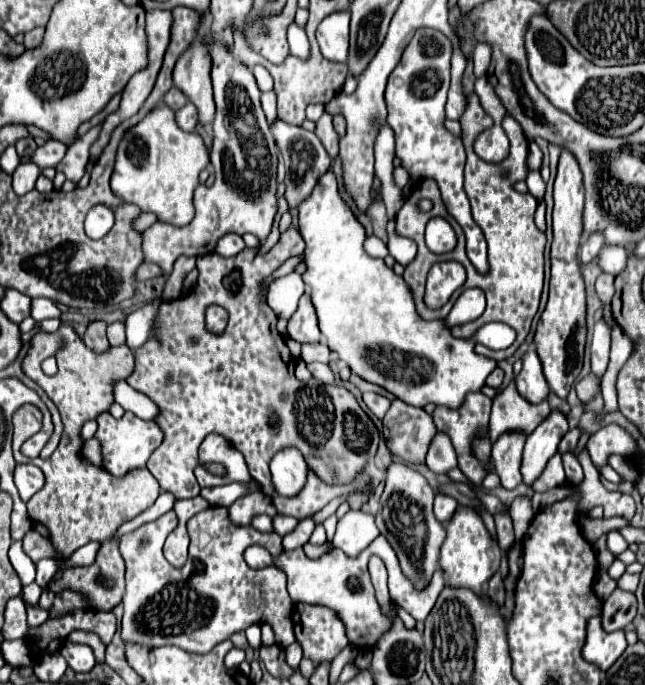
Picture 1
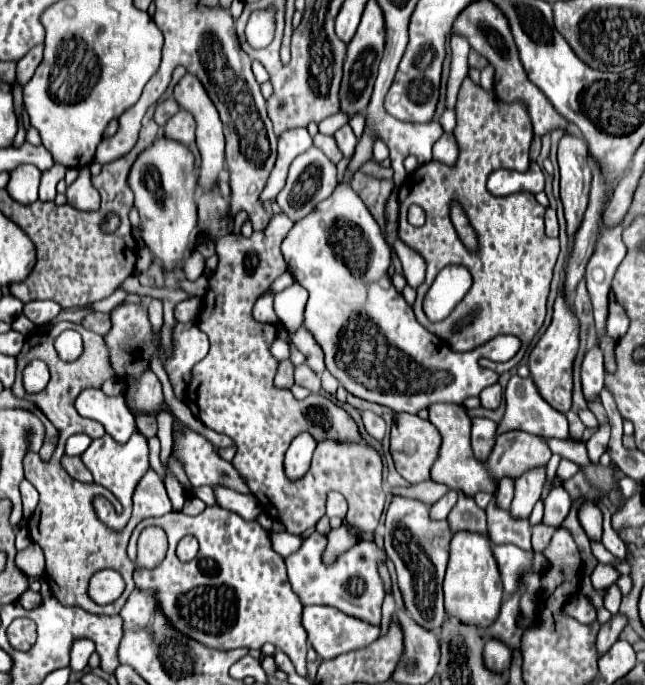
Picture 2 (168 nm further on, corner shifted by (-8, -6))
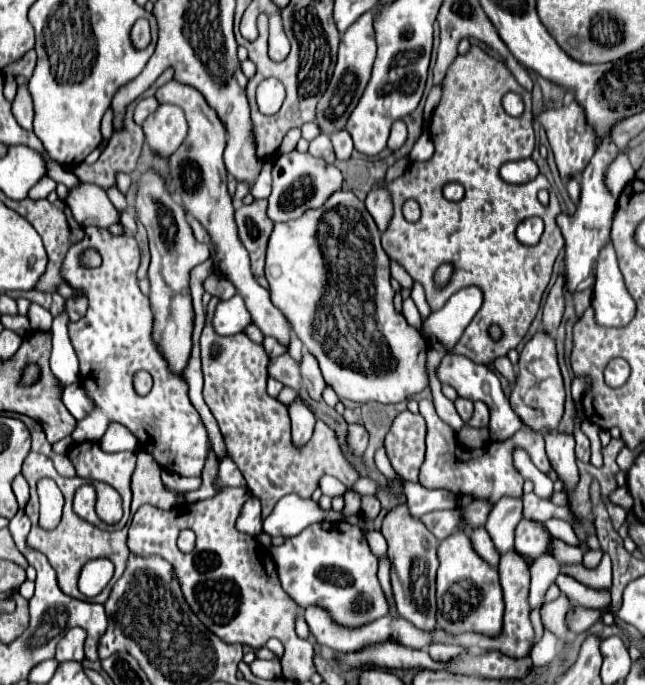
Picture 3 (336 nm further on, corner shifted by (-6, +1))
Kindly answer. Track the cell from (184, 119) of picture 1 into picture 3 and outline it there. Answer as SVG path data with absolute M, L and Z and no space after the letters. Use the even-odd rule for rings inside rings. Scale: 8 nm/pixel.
M161 104L145 122L143 122L147 144L161 156L171 156L181 142L187 138L185 114L179 106Z

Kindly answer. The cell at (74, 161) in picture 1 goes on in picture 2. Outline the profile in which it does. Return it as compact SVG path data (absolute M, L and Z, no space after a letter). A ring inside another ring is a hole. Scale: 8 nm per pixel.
M81 169L77 181L67 187L67 203L79 211L99 209L99 191L91 185L89 169Z

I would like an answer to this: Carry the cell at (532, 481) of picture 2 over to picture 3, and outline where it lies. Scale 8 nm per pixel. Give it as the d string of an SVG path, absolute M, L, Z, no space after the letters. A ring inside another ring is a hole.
M501 498L489 514L485 530L491 534L495 548L505 554L513 550L513 530L523 518L523 502L521 498Z

